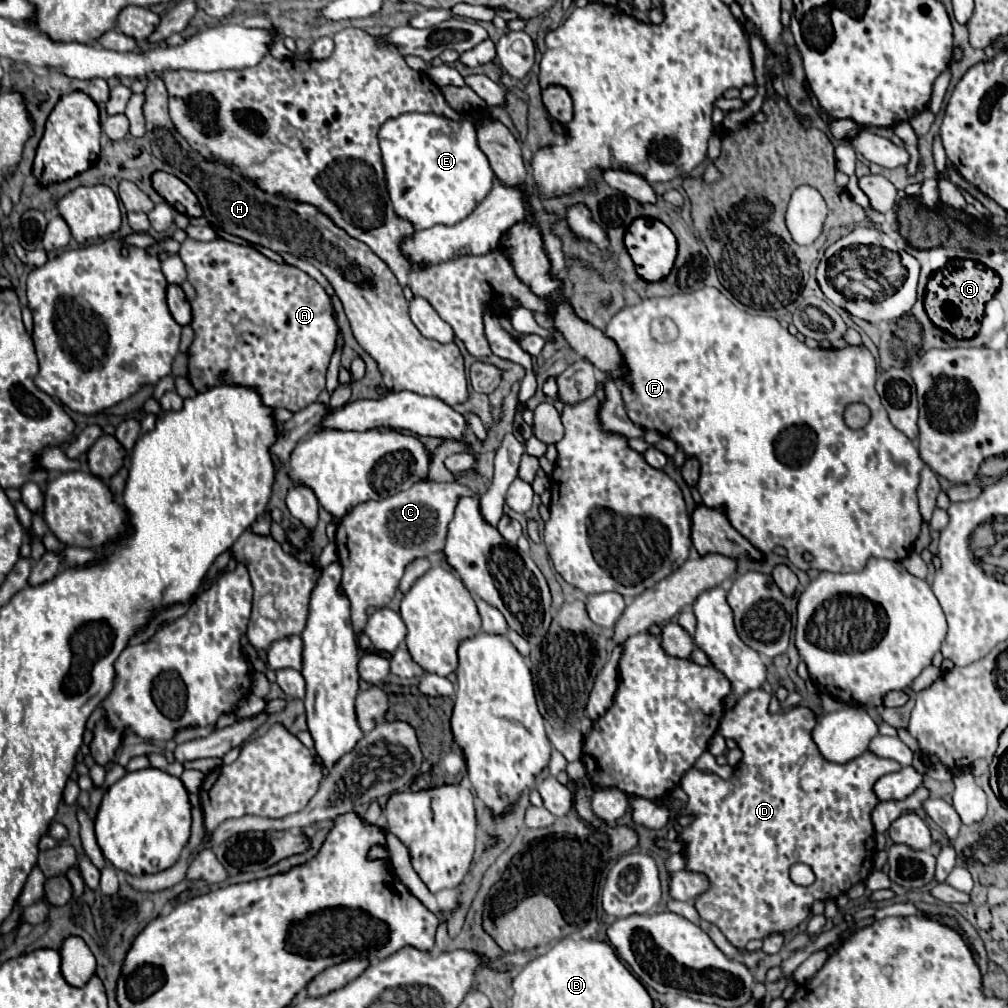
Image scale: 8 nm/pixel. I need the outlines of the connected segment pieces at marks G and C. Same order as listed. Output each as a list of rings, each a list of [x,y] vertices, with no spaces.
[[[951,260],[941,272],[937,272],[929,280],[925,294],[927,316],[937,328],[949,332],[955,338],[973,338],[981,328],[985,304],[995,296],[999,286],[999,274],[987,268],[985,264],[973,260]]]
[[[425,480],[381,502],[363,502],[341,520],[335,540],[339,562],[343,566],[343,590],[349,596],[351,623],[357,636],[365,630],[367,608],[383,608],[393,600],[405,566],[415,558],[431,556],[443,550],[447,522],[451,522],[457,498],[463,494],[473,492],[461,484],[439,484]]]

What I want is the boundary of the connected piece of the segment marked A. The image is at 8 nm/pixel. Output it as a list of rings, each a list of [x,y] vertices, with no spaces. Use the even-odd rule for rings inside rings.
[[[185,238],[179,248],[179,256],[187,268],[187,280],[197,292],[191,302],[191,328],[195,330],[195,340],[189,348],[189,380],[193,388],[197,392],[207,392],[219,384],[245,386],[253,388],[265,406],[287,408],[289,412],[299,412],[313,404],[325,390],[327,368],[339,340],[339,324],[323,286],[291,264],[269,260],[251,244],[235,244],[225,238],[209,242]],[[241,320],[249,320],[263,328],[263,336],[249,332],[239,336],[235,328]]]

